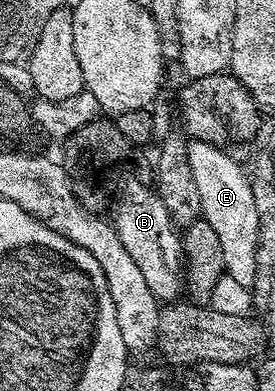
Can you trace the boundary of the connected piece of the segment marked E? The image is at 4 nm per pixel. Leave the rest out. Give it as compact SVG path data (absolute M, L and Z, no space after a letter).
M189 142L191 173L195 175L195 185L199 188L201 217L215 228L219 235L219 245L223 247L225 273L239 280L239 284L252 287L257 274L255 252L259 240L259 212L255 212L255 196L252 181L241 171L236 160L220 150L221 146L212 142Z

